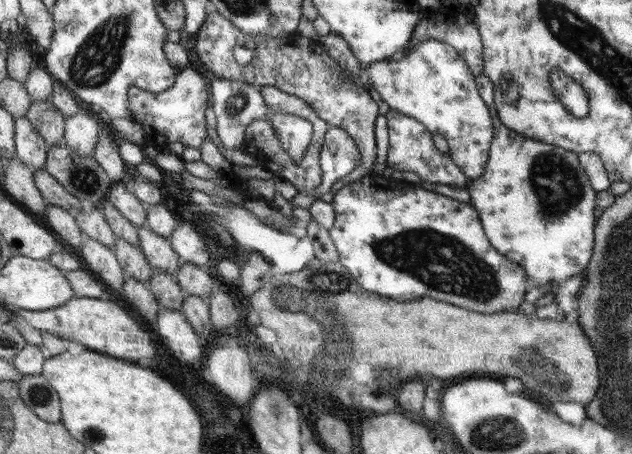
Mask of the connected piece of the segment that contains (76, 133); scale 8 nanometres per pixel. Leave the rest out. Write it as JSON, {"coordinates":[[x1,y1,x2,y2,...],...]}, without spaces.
{"coordinates":[[81,109,73,116,65,117,64,138,66,145,81,156,93,154,95,145,107,128,99,123,98,115]]}

